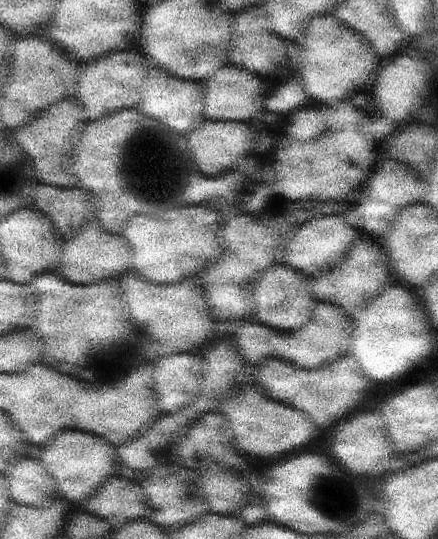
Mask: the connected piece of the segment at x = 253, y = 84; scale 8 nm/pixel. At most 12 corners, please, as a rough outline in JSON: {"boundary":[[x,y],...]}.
{"boundary":[[225,65],[207,81],[205,118],[248,123],[265,82]]}

